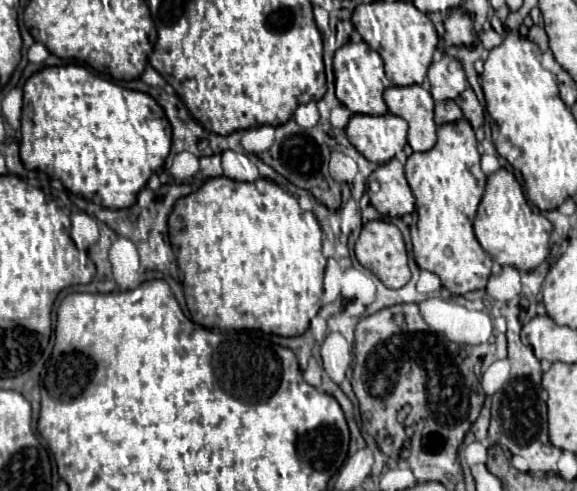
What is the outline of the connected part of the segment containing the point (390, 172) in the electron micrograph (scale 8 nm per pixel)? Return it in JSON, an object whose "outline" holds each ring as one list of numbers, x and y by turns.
{"outline":[[397,158,378,166,370,174,367,185,370,204,380,214,394,218,414,212,414,196,406,180,404,165]]}

